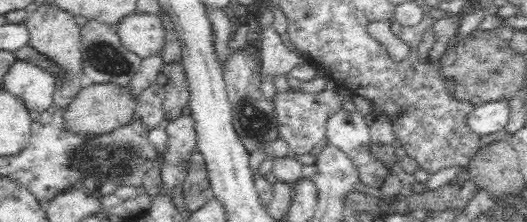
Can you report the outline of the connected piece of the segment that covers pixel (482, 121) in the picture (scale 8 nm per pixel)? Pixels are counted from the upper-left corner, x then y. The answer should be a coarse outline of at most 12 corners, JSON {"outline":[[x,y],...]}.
{"outline":[[507,101],[473,105],[468,130],[481,137],[508,124]]}

